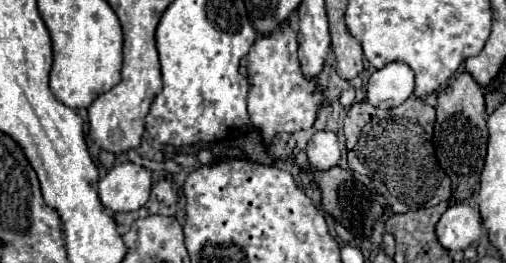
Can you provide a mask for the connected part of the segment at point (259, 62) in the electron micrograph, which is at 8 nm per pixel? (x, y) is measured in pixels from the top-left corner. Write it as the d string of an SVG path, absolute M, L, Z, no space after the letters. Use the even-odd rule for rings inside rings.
M283 26L283 30L275 36L259 36L243 60L241 72L251 78L247 106L251 122L261 136L267 136L267 132L273 132L273 136L281 132L297 132L313 126L323 96L315 90L315 82L309 82L301 74L297 60L297 38L291 26Z

